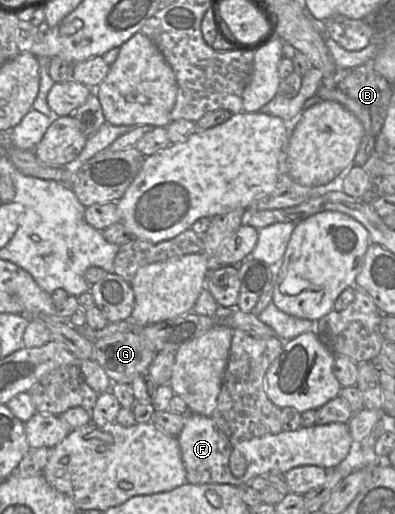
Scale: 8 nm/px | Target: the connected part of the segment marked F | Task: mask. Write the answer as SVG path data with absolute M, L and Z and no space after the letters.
M194 413L186 414L184 428L177 440L186 469L187 483L234 486L246 484L256 476L266 477L271 471L285 474L304 465L334 469L347 457L354 442L346 423L329 423L300 427L295 431L283 430L233 444L217 427L212 417Z

